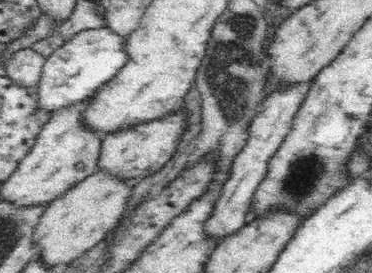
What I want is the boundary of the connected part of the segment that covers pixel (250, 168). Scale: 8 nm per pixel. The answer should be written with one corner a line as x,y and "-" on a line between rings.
311,81
287,87
285,91
275,91
275,93
271,93
270,97
266,97
262,101
261,110
248,127
243,147
232,157
228,165
229,169
223,176
221,193
213,205
209,219
204,223
203,232
215,244
215,247
228,238
237,236
245,227
245,216
249,211
253,195
267,175
267,162
276,152
276,149
279,149
284,137
289,133
295,112
299,109
310,83

